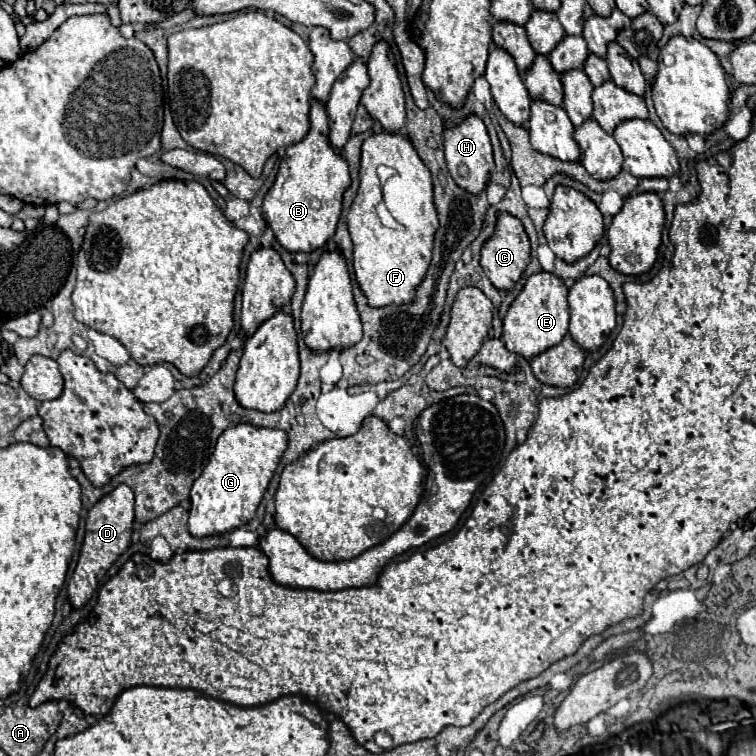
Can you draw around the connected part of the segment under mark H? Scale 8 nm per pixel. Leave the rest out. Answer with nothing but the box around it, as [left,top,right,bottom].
[444,116,494,194]

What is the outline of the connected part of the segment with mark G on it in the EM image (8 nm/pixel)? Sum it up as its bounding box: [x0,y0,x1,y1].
[190,424,288,538]

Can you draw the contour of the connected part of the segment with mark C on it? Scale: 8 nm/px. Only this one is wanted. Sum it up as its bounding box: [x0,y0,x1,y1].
[482,214,530,290]

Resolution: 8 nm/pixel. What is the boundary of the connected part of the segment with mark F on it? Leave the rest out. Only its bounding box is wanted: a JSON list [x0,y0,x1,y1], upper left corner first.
[348,132,438,308]

